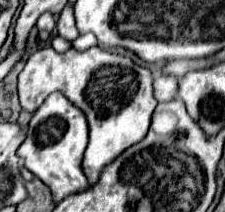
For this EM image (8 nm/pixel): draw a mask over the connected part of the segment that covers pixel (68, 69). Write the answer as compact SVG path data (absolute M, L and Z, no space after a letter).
M45 46L31 54L19 74L21 110L33 114L51 92L61 92L87 116L89 146L83 158L83 172L89 178L89 188L97 184L99 174L107 164L111 164L129 146L145 138L151 124L151 114L157 106L157 100L153 100L151 72L131 62L131 58L113 54L99 46L85 52L69 48L65 54L57 54L51 46Z

